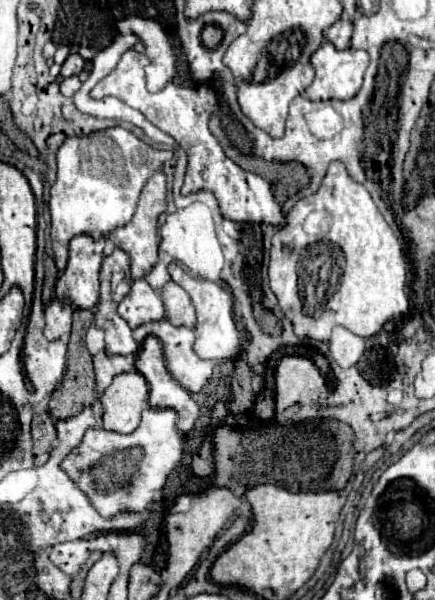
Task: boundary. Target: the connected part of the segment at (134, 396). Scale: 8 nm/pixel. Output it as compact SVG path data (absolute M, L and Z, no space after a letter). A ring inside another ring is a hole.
M141 372L117 374L103 392L103 428L113 432L133 432L139 426L141 410L147 406L149 386Z

